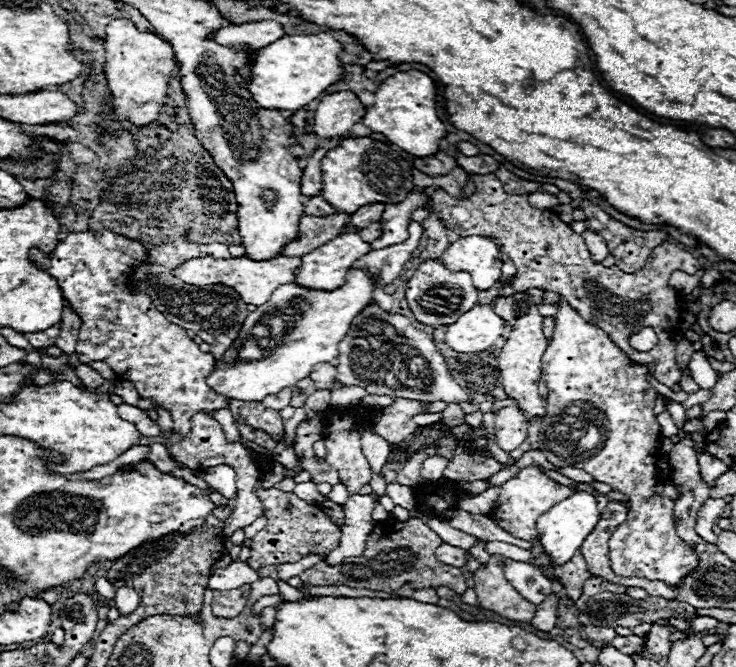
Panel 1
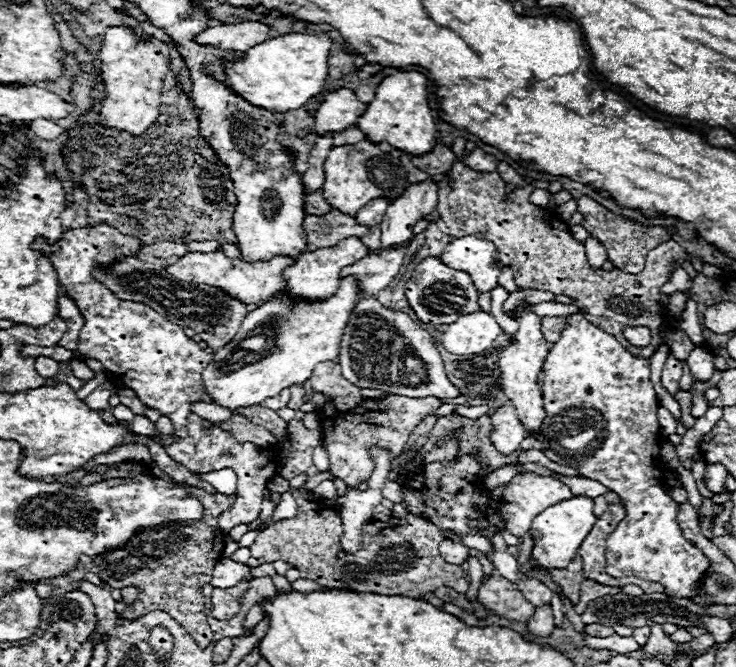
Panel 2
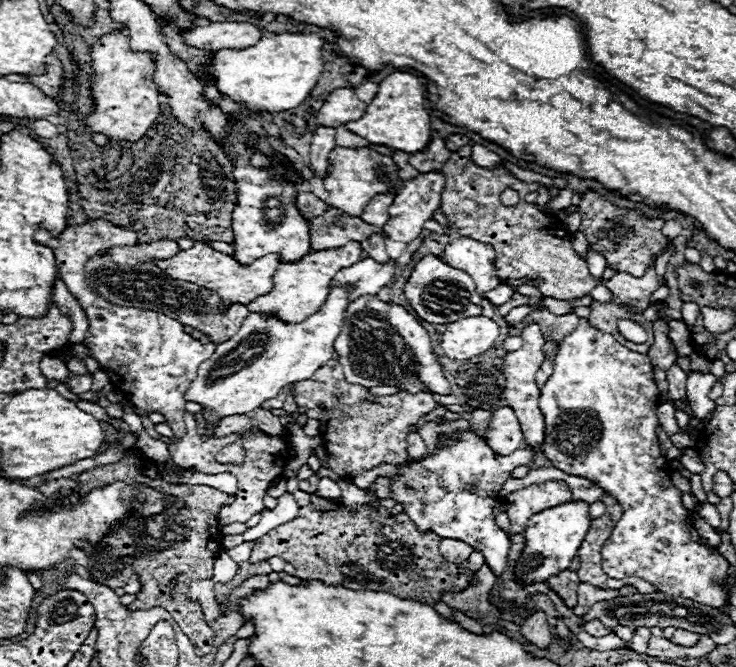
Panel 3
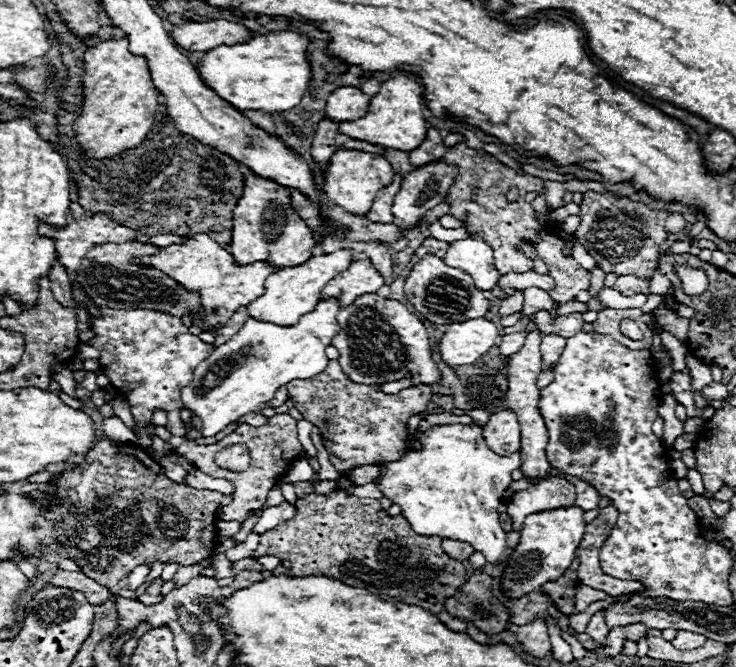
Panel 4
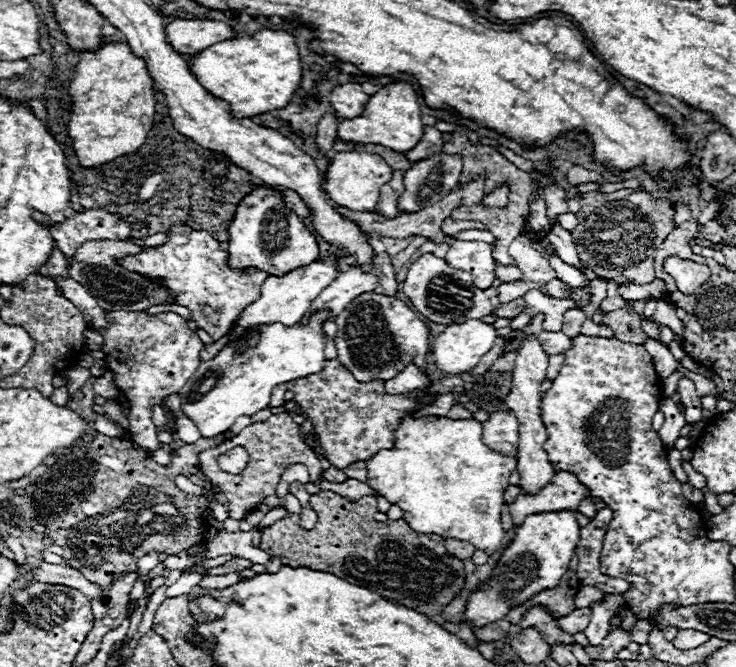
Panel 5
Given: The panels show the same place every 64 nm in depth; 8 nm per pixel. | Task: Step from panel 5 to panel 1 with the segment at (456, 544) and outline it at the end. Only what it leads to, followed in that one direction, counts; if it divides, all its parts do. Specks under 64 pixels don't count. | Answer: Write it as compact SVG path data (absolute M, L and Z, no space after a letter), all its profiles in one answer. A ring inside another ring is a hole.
M444 542L444 544L438 546L438 550L436 550L436 558L438 558L440 562L444 562L444 564L450 564L450 566L460 568L460 566L464 566L466 560L468 560L468 552L462 550L462 548L458 548L458 546L450 546L450 544Z

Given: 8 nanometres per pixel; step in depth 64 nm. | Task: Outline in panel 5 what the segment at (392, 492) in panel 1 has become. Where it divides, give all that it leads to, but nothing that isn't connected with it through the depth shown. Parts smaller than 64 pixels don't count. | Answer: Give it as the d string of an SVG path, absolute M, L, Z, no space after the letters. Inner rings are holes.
M348 478L343 483L330 483L324 482L319 485L322 491L335 492L348 500L348 502L356 502L360 496L366 496L366 494L372 494L374 496L374 490L366 486L366 482L358 482L358 480L352 480Z

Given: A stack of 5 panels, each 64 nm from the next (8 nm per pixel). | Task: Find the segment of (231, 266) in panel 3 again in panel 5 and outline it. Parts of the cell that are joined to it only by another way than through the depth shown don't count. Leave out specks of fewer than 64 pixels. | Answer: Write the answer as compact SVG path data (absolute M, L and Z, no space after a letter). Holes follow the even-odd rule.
M172 224L166 236L166 244L156 248L142 246L140 254L120 258L118 264L166 286L176 298L174 304L186 306L192 314L198 314L192 316L192 320L198 324L198 328L210 334L212 342L216 342L228 332L242 308L260 298L260 288L268 274L260 270L250 270L244 274L228 268L228 252L222 250L220 242L204 230L192 230L186 224Z

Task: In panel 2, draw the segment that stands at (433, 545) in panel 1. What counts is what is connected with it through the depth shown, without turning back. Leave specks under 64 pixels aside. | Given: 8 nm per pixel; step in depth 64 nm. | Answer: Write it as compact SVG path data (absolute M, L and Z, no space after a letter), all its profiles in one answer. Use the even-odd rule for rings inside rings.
M294 492L298 502L298 514L290 520L270 524L260 532L250 546L252 556L248 566L260 566L264 562L284 560L300 570L300 578L310 578L318 584L330 584L330 588L346 588L358 592L376 592L388 596L408 596L422 600L424 594L436 592L440 586L454 588L456 592L468 590L468 580L458 564L448 564L440 558L438 546L444 540L440 530L412 514L394 518L388 522L370 520L362 526L362 546L354 554L342 552L340 536L342 518L336 508L326 508L324 502L308 500L300 492Z

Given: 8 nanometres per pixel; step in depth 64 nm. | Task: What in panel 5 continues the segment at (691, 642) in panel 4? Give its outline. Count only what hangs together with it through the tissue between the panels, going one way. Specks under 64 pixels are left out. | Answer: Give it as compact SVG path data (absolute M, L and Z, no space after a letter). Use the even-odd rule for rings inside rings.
M678 630L678 636L672 640L672 644L678 650L690 650L694 646L700 646L704 642L708 642L708 634L702 634L698 630Z

